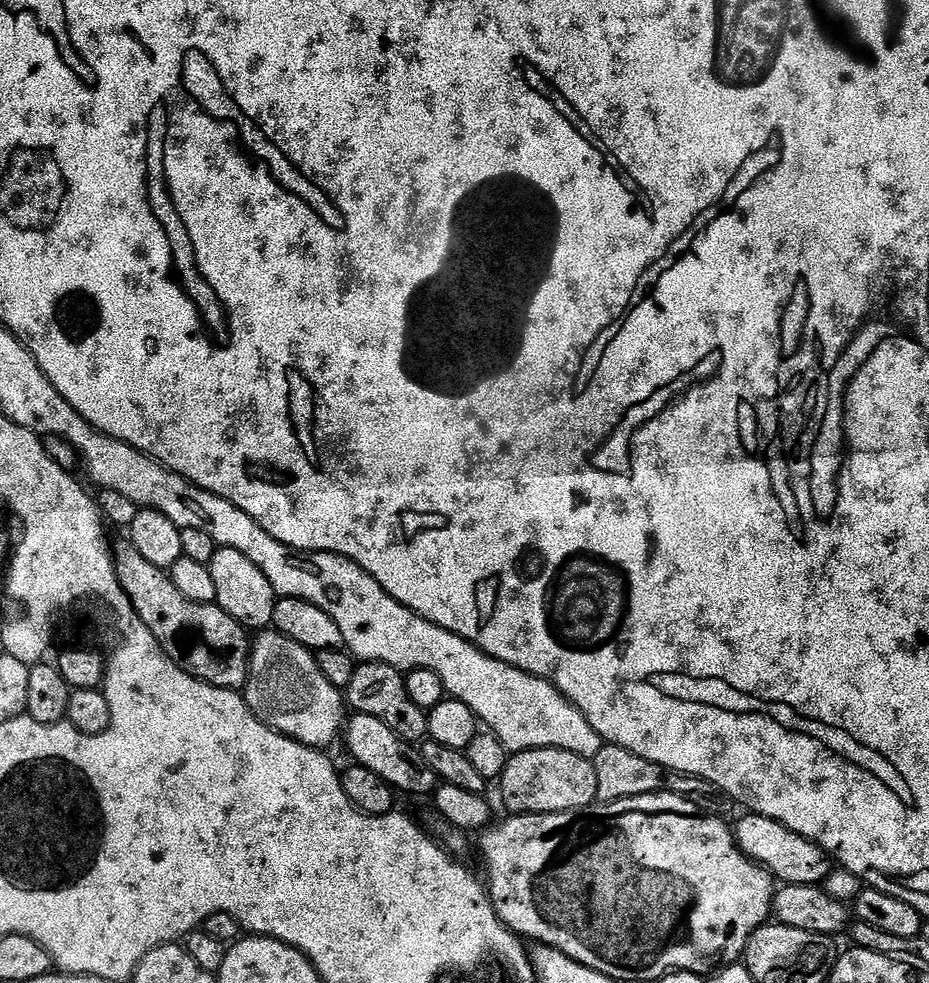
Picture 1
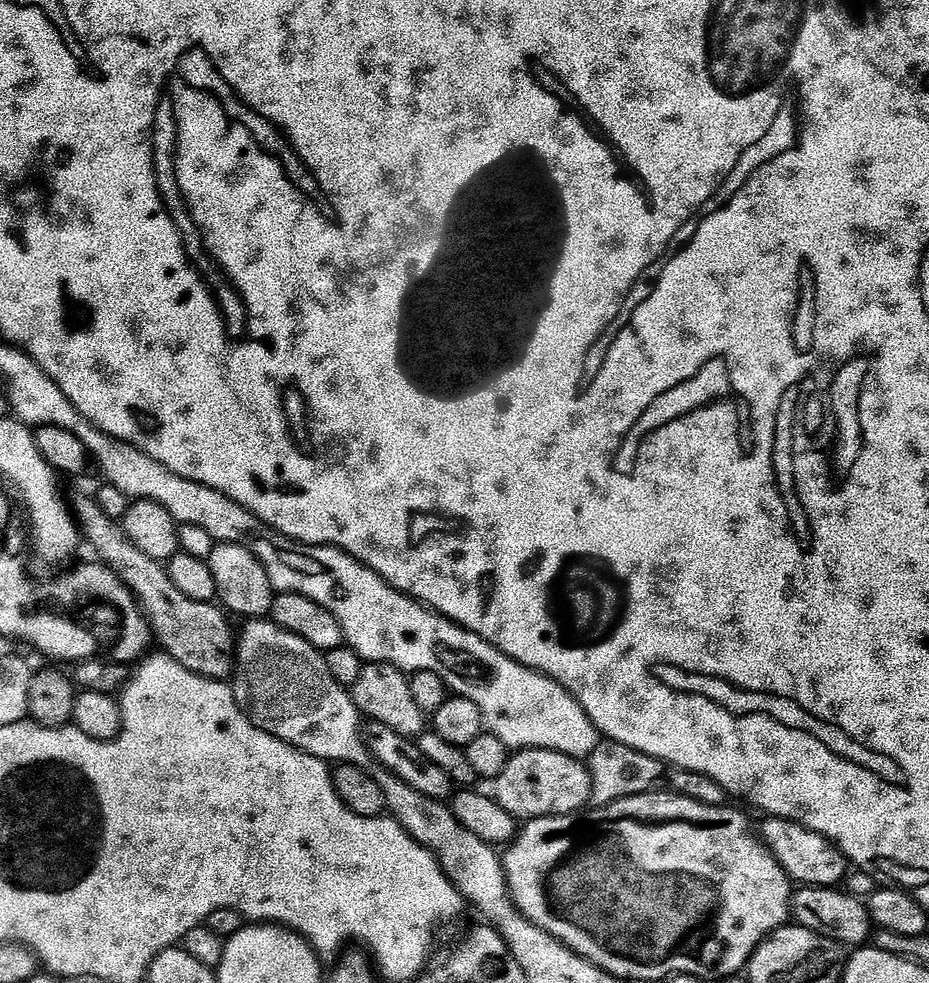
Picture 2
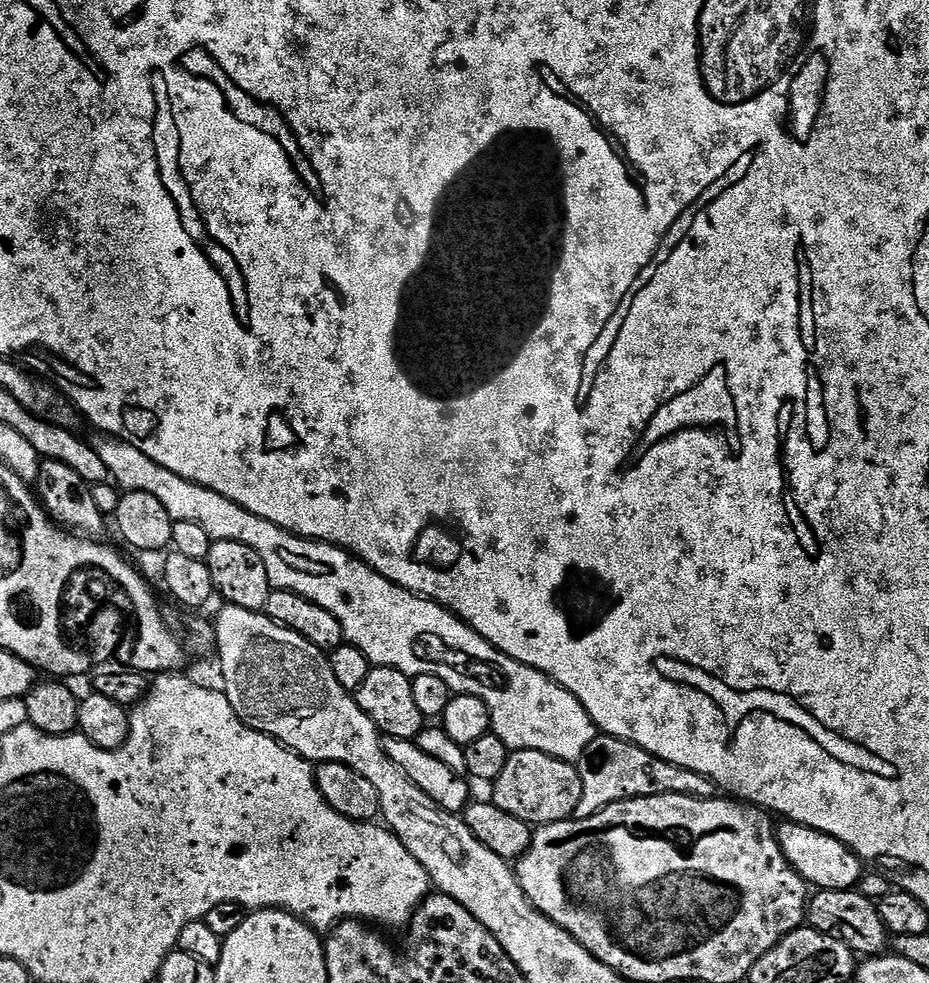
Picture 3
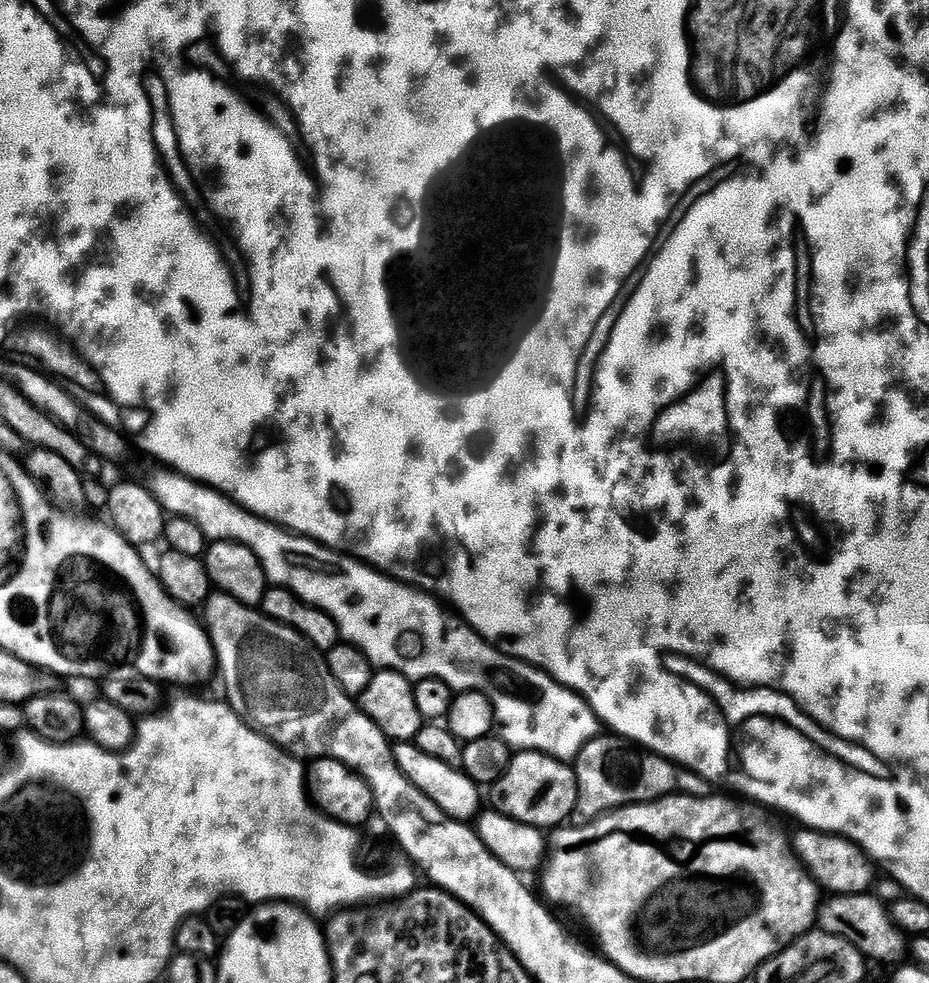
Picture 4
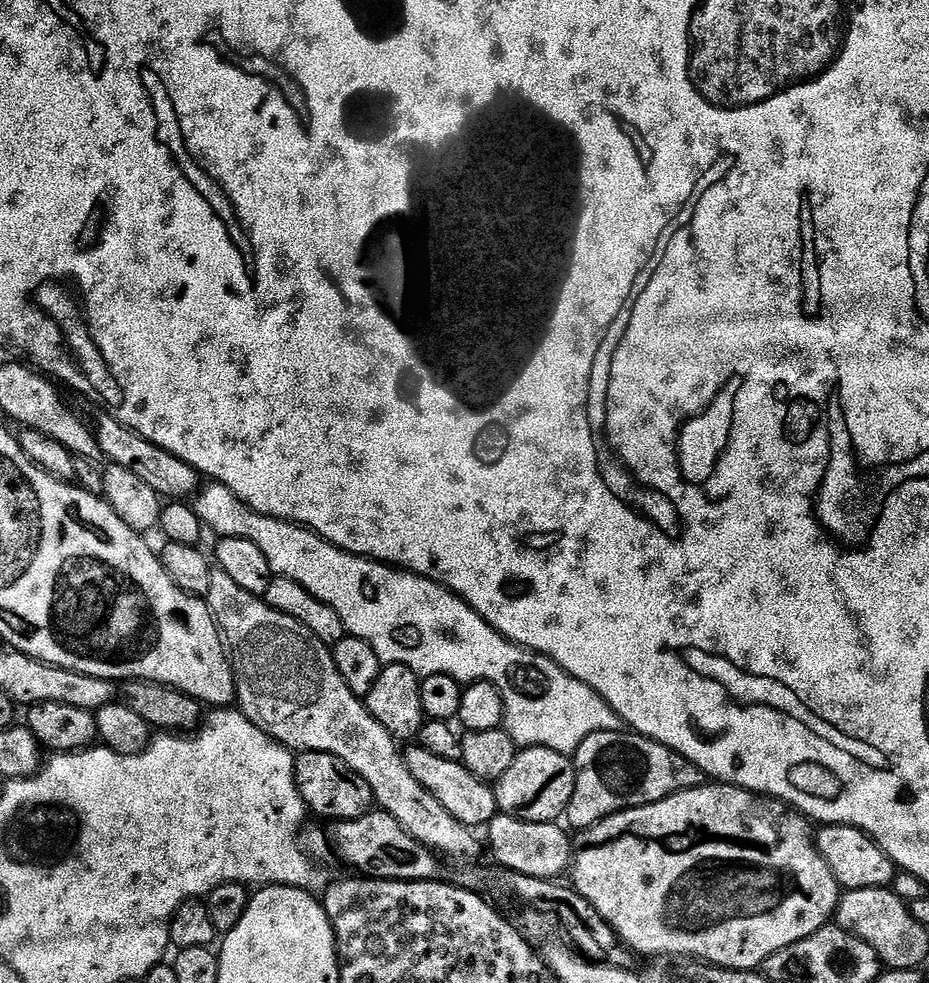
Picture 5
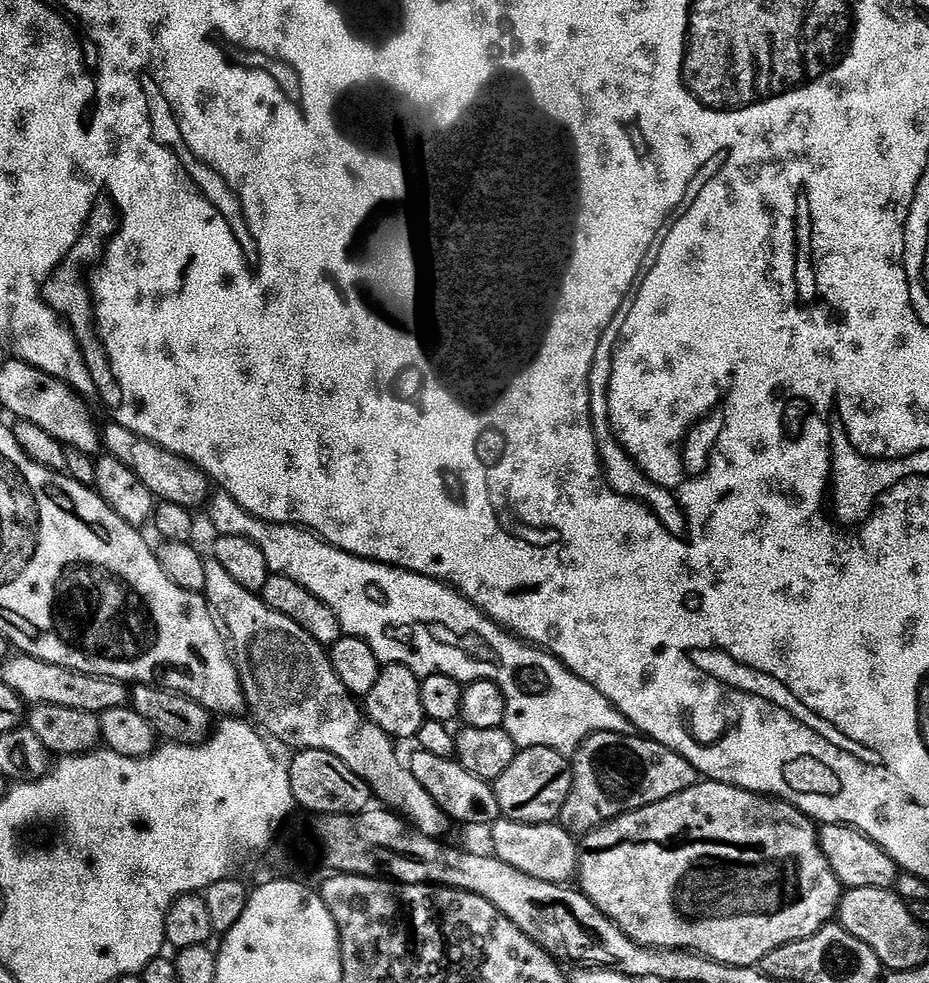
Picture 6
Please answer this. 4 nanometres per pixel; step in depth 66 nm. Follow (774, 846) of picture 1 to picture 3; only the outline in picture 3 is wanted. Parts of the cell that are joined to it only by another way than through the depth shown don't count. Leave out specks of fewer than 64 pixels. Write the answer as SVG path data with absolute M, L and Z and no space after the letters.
M784 822L784 825L779 825L778 839L780 849L792 869L813 889L822 892L851 892L866 875L866 864L859 854L830 834L819 832L805 824Z

